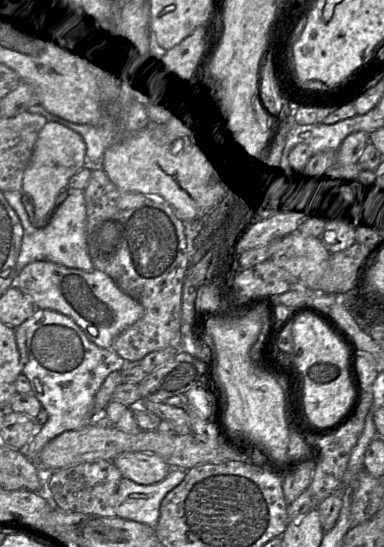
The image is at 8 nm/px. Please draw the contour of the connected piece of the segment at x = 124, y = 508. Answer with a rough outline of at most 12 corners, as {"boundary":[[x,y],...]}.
{"boundary":[[172,468],[151,485],[122,477],[116,516],[155,528],[161,501],[184,480]]}

